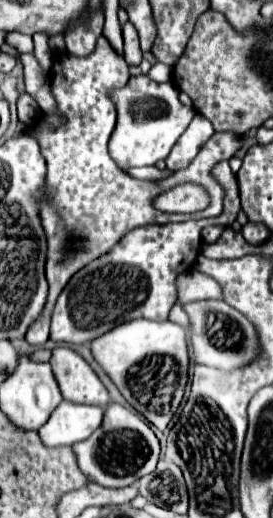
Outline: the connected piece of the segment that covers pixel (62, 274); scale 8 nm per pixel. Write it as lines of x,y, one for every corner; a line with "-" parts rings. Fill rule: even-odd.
101,36
97,48
87,58
77,58
71,54
55,56
51,74
53,96
57,100
59,112
67,116
67,124
57,130
43,128
37,138
41,154
47,162
47,200
41,204
41,218
49,244
45,266
49,298
41,316
27,330
25,338
33,346
41,346
49,340
51,310
67,280
85,264
107,254
129,230
145,224
167,224
219,216
223,210
223,188
213,180
211,168
221,160
233,158
245,142
243,136
235,136
231,132
215,132
187,168
177,170
173,176
159,182
137,180
117,168
107,152
107,142
117,120
117,110
115,104
109,100
109,92
127,84
131,76
129,64
123,60
123,56
111,48
107,38
-
185,182
201,184
203,188
207,188
207,194
211,196
209,208
187,216
155,212
155,208
151,208
151,200
155,200
159,192

